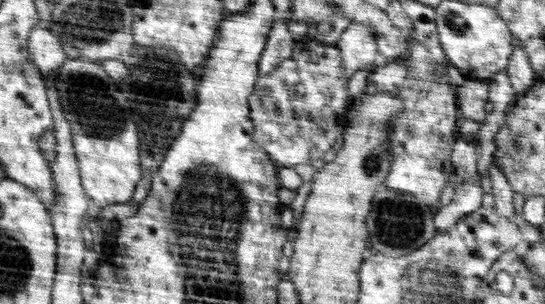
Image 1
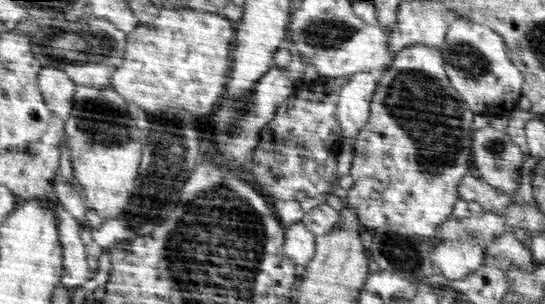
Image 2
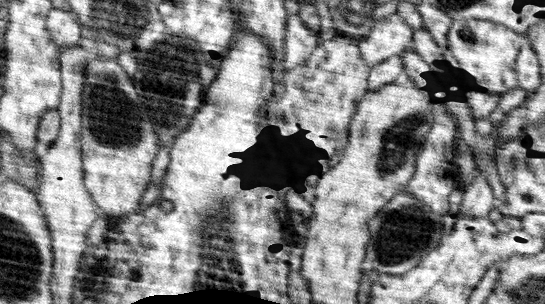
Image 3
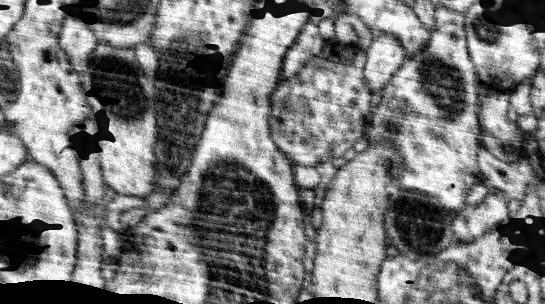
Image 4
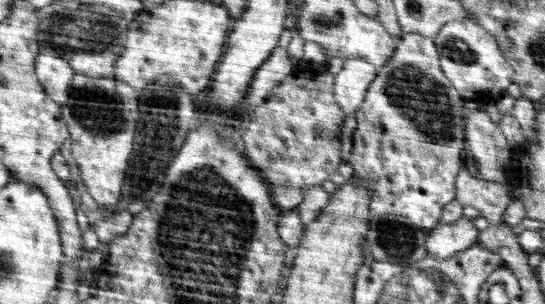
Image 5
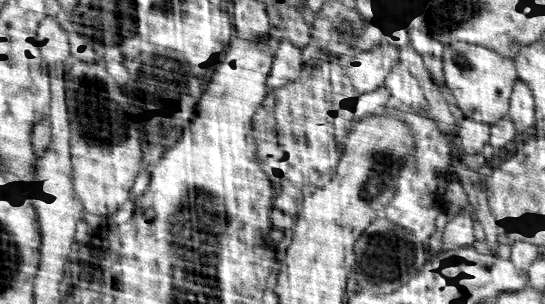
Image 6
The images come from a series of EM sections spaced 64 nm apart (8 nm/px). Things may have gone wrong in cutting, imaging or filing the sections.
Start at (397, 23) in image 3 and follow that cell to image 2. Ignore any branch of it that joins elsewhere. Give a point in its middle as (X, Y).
(355, 97)

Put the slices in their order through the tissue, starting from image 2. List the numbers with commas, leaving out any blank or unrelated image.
2, 5, 4, 1, 6, 3

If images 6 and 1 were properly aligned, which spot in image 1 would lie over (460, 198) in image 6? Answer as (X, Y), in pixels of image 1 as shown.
(466, 157)

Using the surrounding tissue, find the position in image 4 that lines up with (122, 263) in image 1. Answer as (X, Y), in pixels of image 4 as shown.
(147, 251)

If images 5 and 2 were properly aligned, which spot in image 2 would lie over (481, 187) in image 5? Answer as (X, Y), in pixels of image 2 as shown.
(486, 186)

